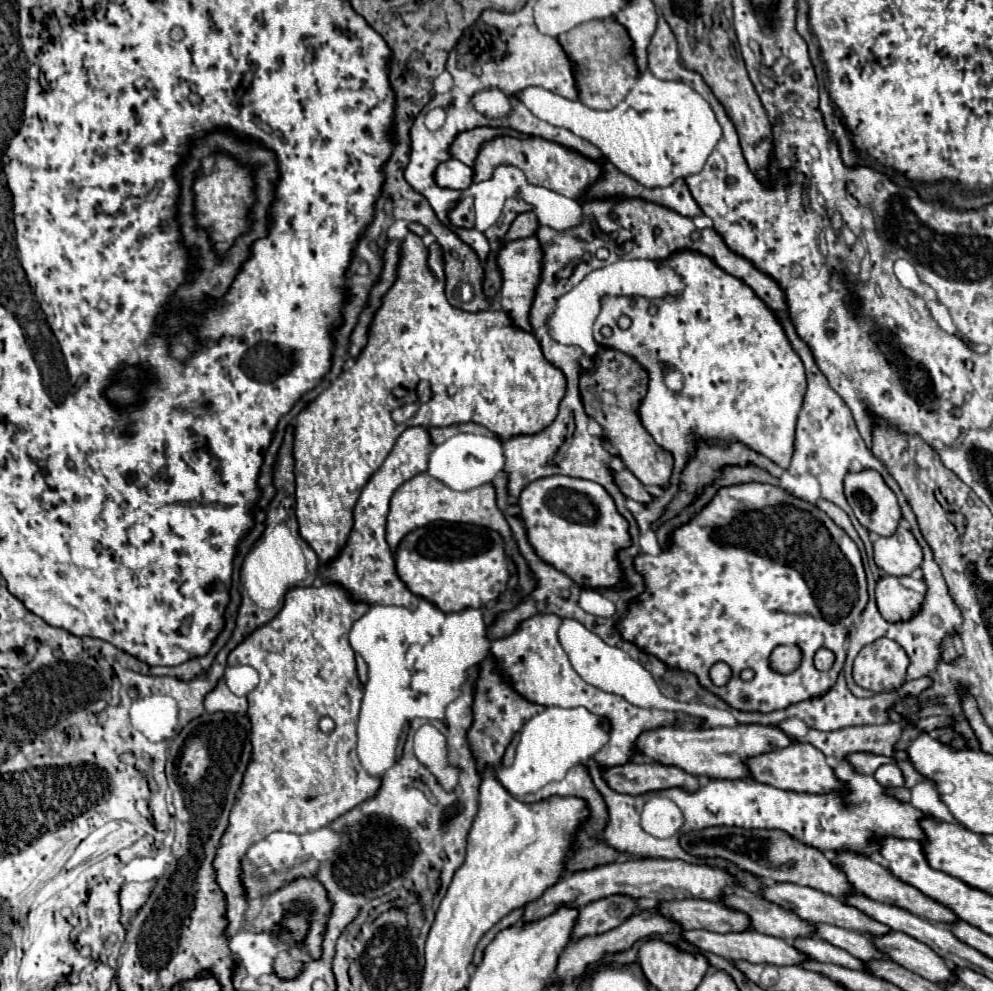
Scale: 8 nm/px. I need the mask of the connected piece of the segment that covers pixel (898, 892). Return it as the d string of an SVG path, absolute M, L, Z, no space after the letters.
M841 852L835 858L835 864L839 864L839 862L841 862L841 868L847 872L847 878L851 880L851 884L855 884L855 890L861 892L863 896L871 898L871 900L905 908L905 910L909 910L915 916L923 916L927 920L941 922L941 924L953 924L953 922L959 920L957 914L951 908L947 908L945 904L939 904L939 902L931 900L929 896L923 896L923 892L919 892L915 886L899 880L889 868L885 868L885 866L869 860L867 856L855 856L855 854L849 854L849 852Z

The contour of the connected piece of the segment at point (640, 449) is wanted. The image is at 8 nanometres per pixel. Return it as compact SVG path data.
M603 348L603 352L599 352L593 358L593 364L595 364L595 372L585 372L579 384L587 414L603 426L603 430L609 434L607 442L615 446L625 466L643 484L667 488L673 472L673 456L671 452L657 446L653 436L643 428L637 414L637 408L643 396L647 394L647 384L649 384L649 376L645 368L641 368L641 364L635 358L613 348Z

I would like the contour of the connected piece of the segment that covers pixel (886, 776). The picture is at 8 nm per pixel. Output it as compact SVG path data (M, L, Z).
M883 764L877 768L875 772L875 780L885 786L885 788L895 788L895 786L903 786L903 776L899 772L899 768L895 764Z

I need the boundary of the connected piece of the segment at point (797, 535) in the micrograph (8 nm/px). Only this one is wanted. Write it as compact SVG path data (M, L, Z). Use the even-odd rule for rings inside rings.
M769 484L721 488L701 514L673 532L669 550L659 556L641 554L635 558L635 566L647 582L647 590L639 602L629 606L623 628L617 624L623 638L635 642L671 668L697 674L701 686L721 696L729 706L749 712L787 708L789 704L827 692L843 668L843 644L855 622L855 614L869 602L867 578L857 544L815 504L793 498ZM779 644L797 644L803 650L801 666L791 674L777 674L769 668L769 654ZM819 648L829 648L835 654L835 664L827 672L819 672L813 666L813 656ZM715 662L727 662L733 670L731 680L721 688L709 678L709 668ZM745 668L755 672L749 682L739 676Z

